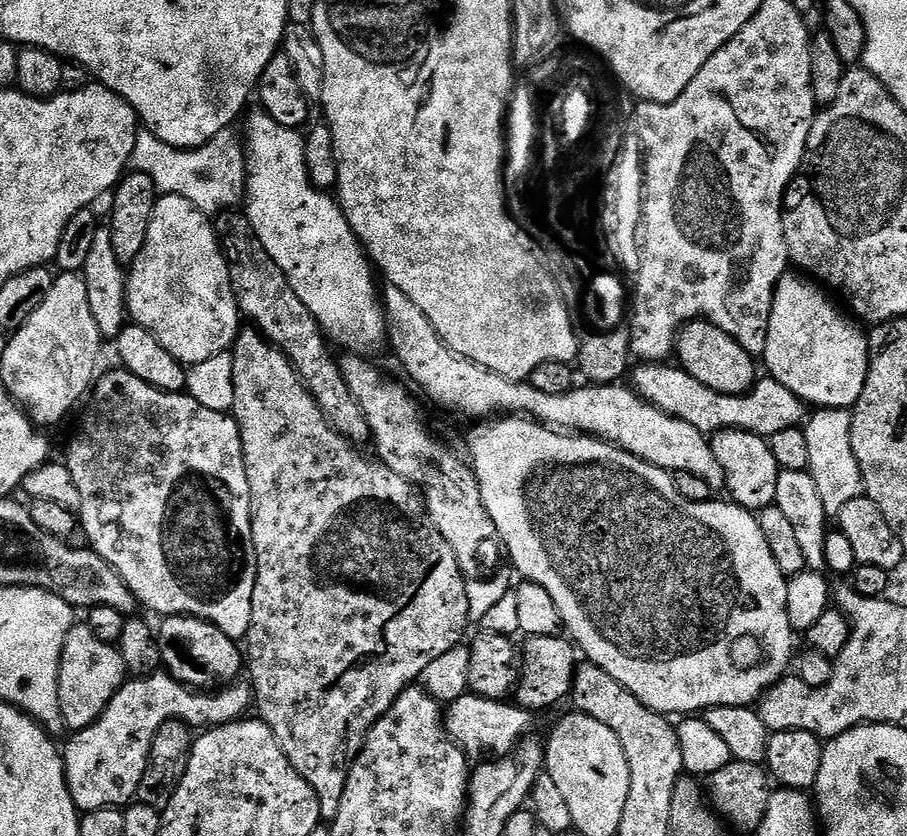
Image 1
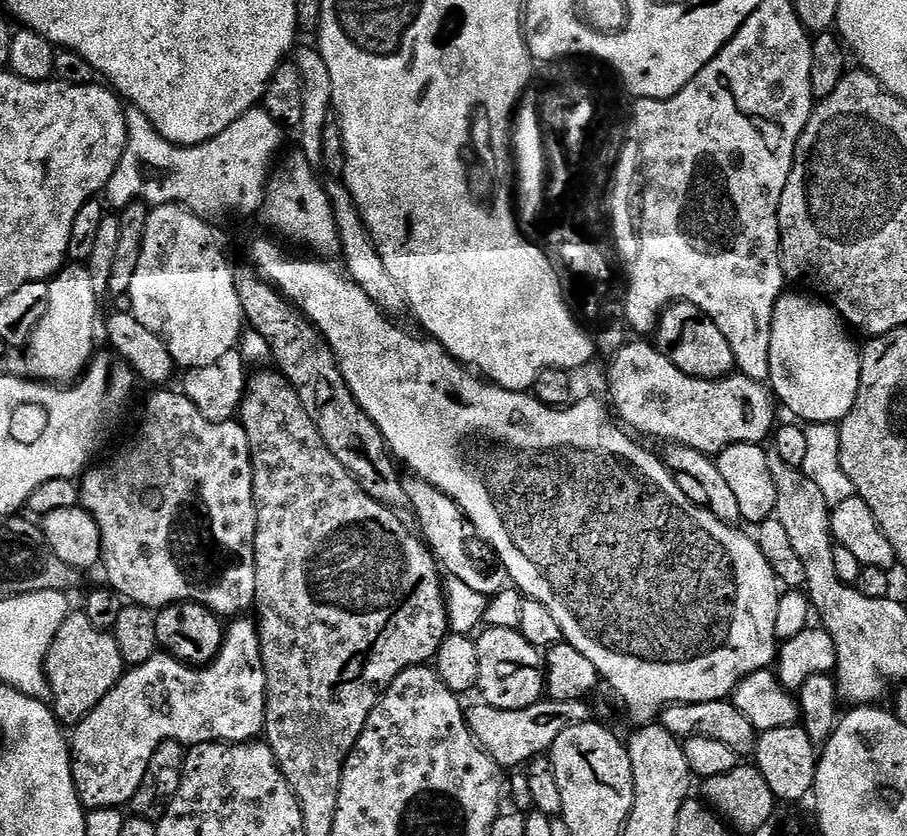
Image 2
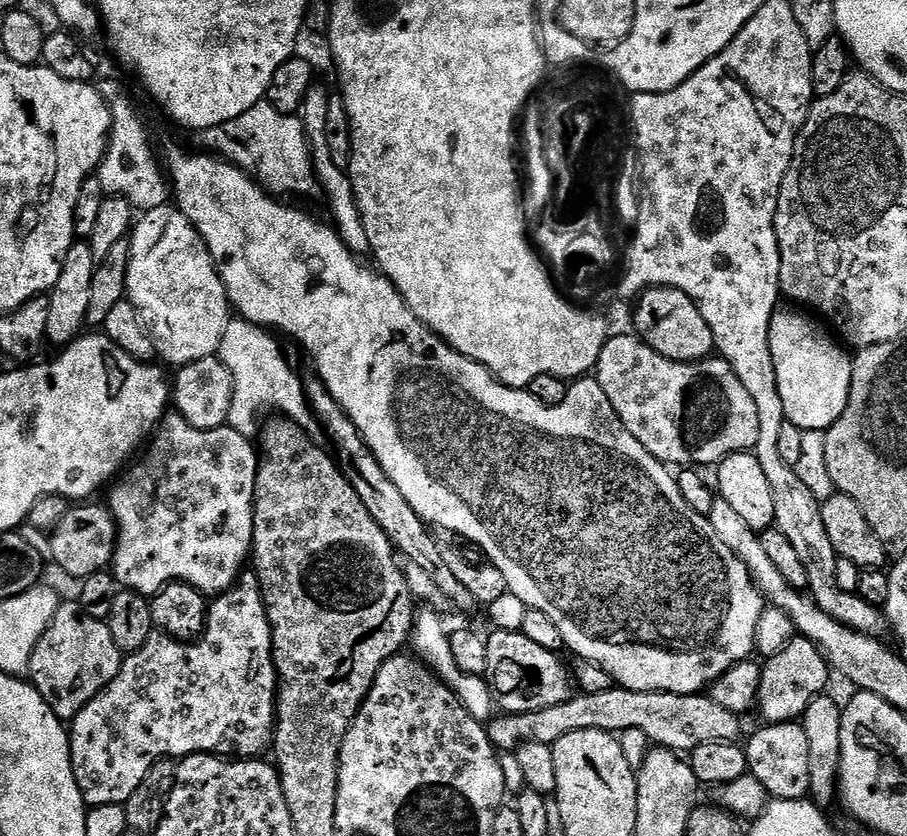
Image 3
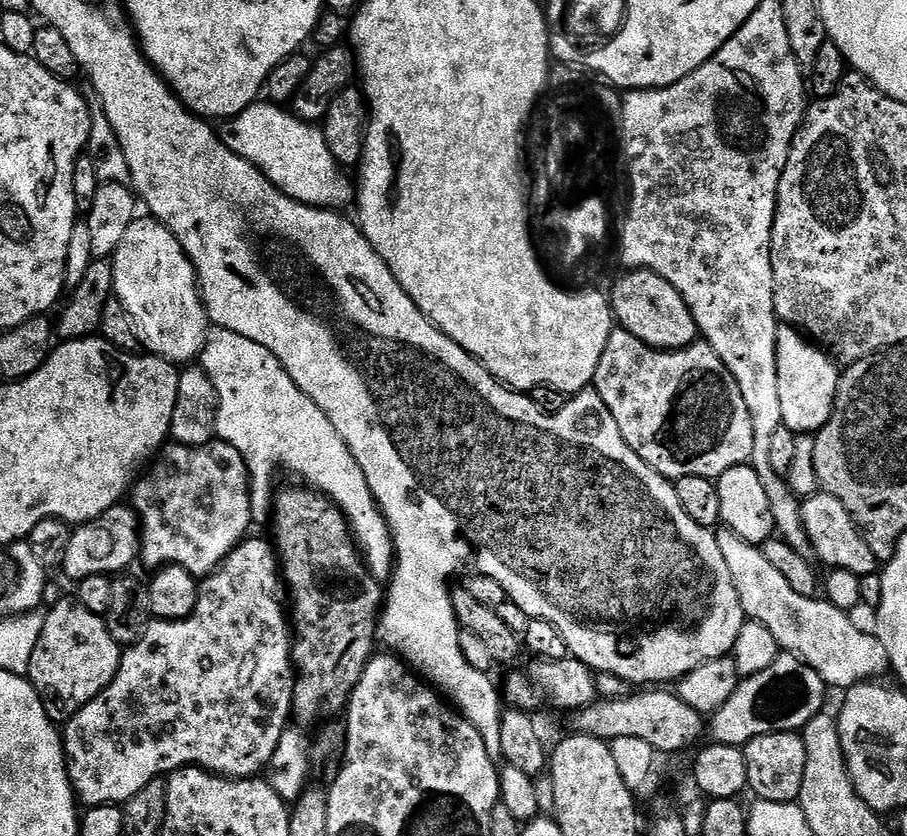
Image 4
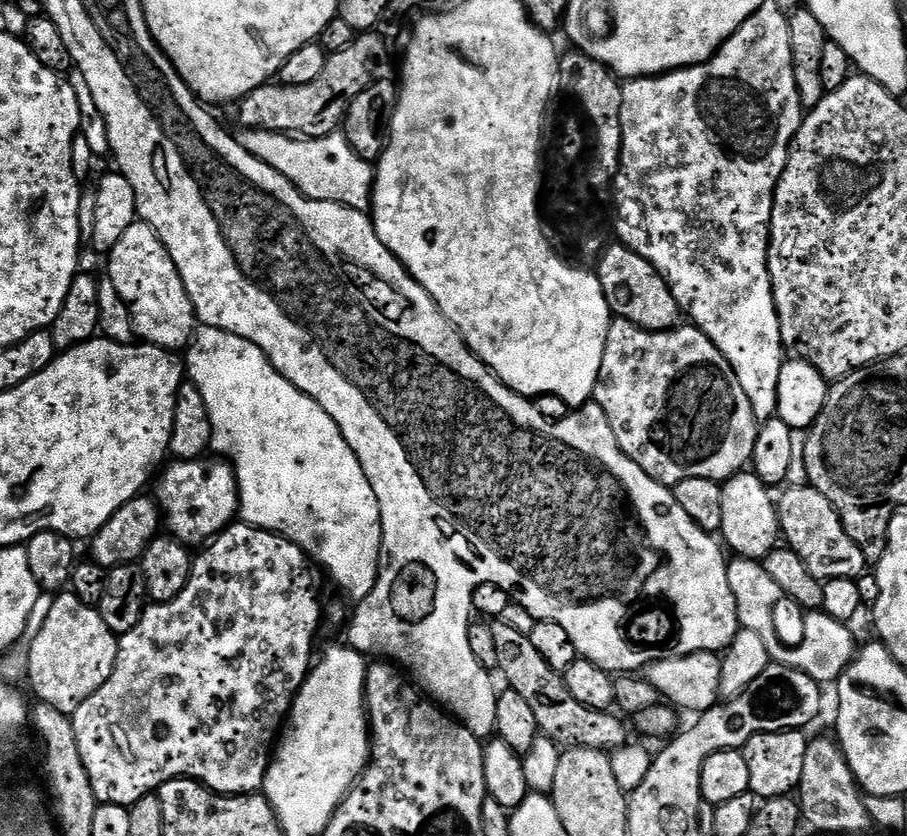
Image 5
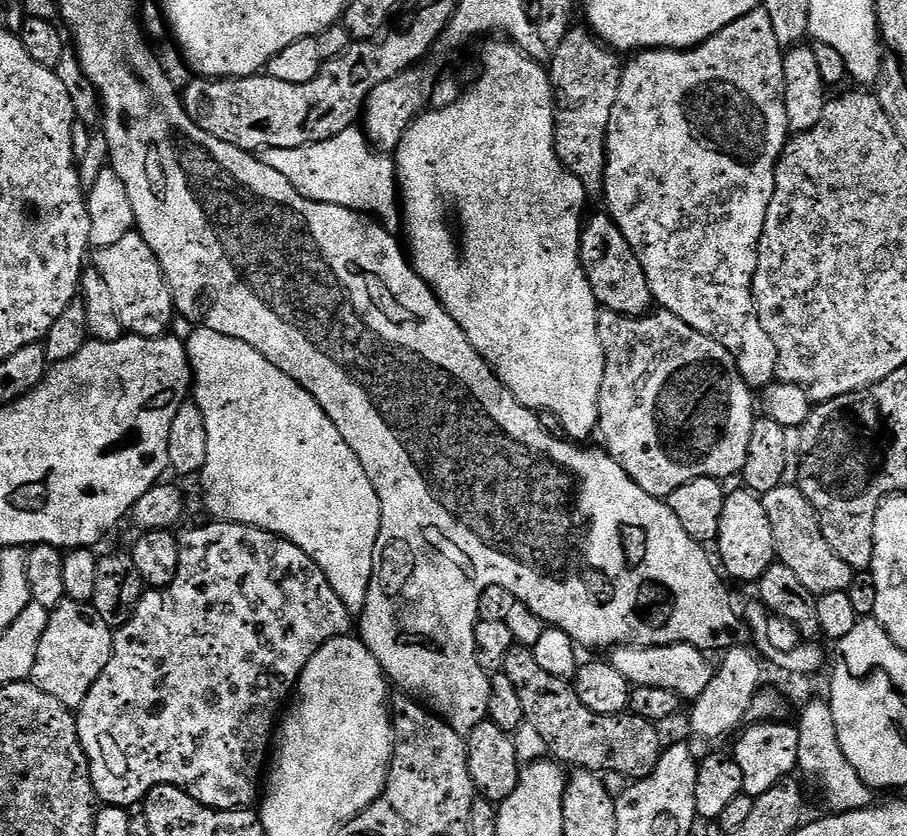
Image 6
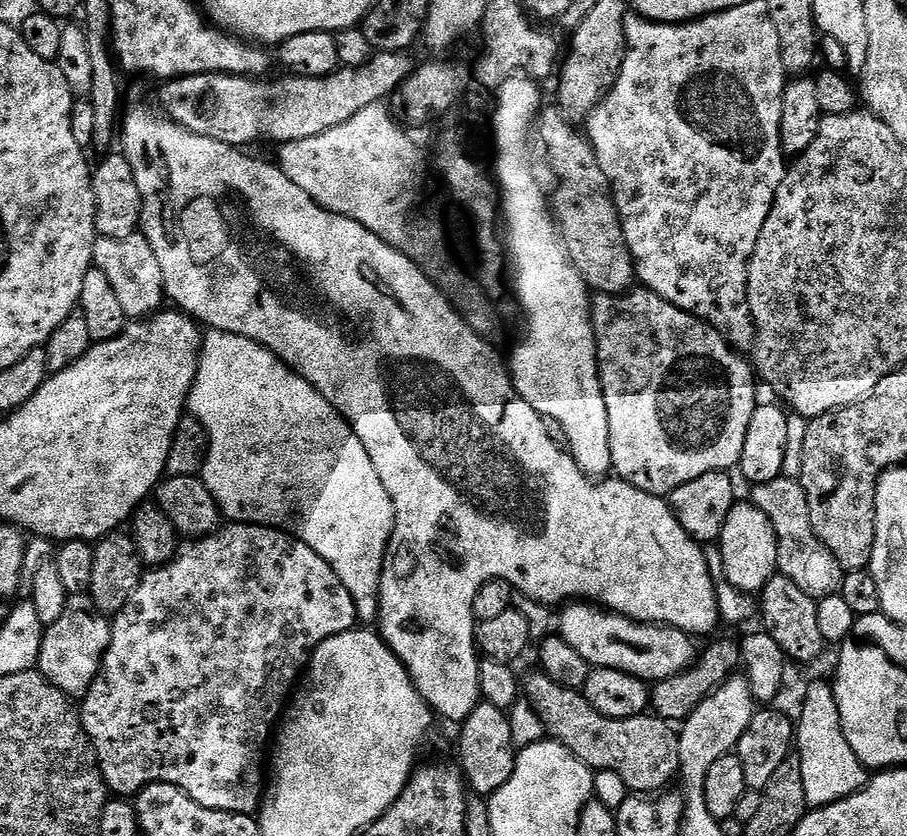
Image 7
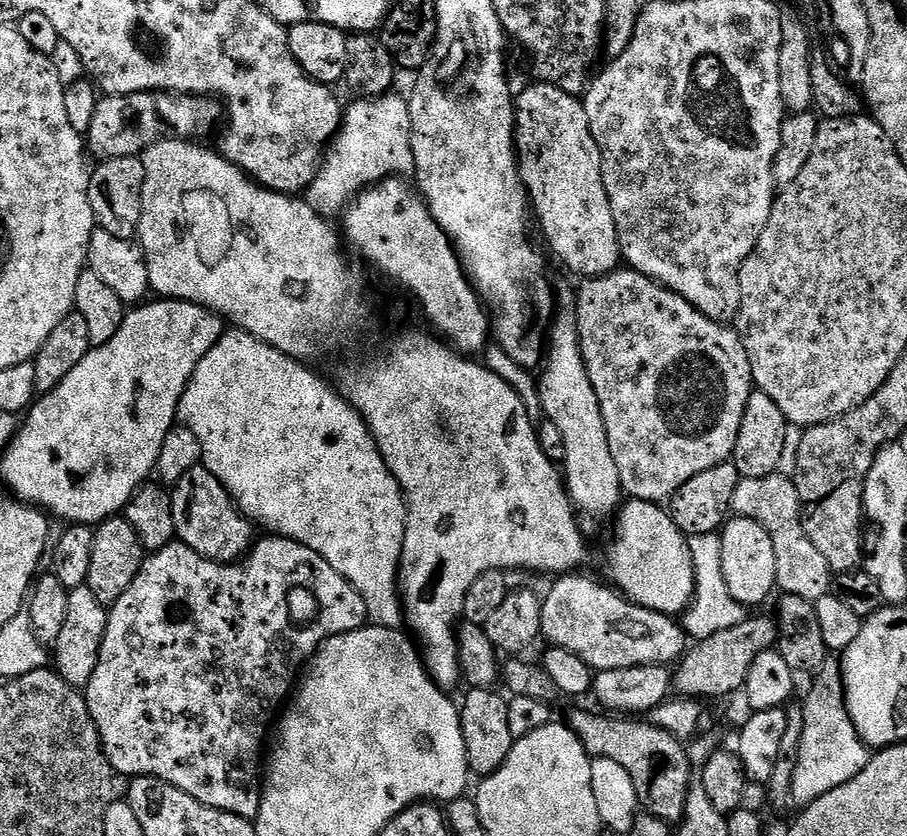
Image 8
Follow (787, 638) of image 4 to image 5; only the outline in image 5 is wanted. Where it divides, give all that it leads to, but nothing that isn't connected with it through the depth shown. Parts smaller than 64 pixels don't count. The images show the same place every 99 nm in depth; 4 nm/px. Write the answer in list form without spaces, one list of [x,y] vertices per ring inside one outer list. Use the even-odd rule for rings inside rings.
[[[743,558],[729,559],[728,577],[741,629],[758,634],[758,638],[762,638],[766,645],[769,657],[775,663],[802,670],[802,674],[810,674],[810,678],[814,678],[821,686],[827,686],[831,680],[832,683],[839,681],[844,671],[852,665],[858,651],[858,643],[856,644],[851,630],[848,629],[851,627],[845,621],[830,618],[822,610],[809,611],[805,615],[808,617],[804,620],[804,633],[801,634],[800,641],[793,648],[787,648],[783,638],[776,633],[776,607],[782,601],[782,593],[778,582],[774,582],[774,578],[766,574],[763,563]]]

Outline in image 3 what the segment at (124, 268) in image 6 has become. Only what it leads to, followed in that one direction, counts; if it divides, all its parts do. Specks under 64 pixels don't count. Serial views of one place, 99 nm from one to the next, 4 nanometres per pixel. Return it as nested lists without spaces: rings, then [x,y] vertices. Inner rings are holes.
[[[165,206],[143,213],[135,221],[130,239],[132,249],[128,259],[126,299],[139,310],[140,321],[152,336],[157,357],[161,361],[164,359],[165,365],[183,366],[217,355],[222,334],[226,334],[230,319],[230,305],[216,263],[213,262],[210,250],[196,227],[181,214],[179,208]]]

